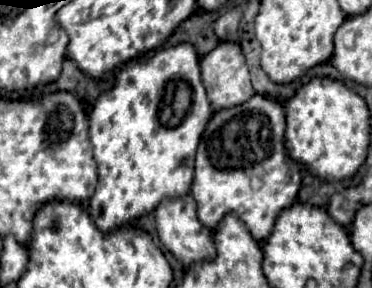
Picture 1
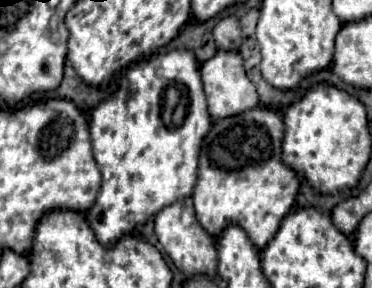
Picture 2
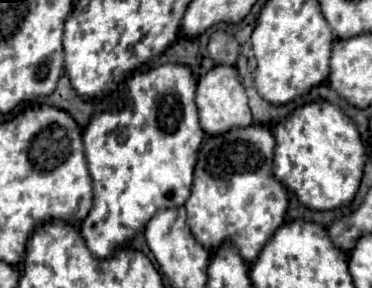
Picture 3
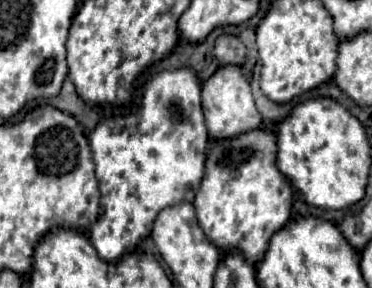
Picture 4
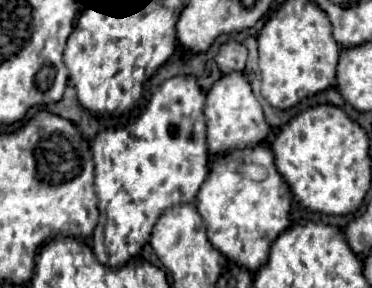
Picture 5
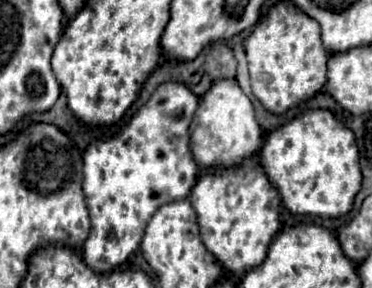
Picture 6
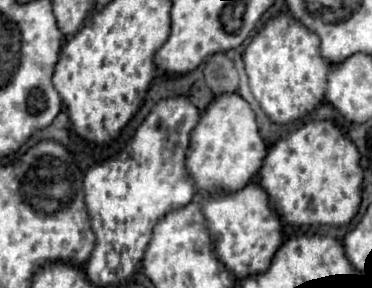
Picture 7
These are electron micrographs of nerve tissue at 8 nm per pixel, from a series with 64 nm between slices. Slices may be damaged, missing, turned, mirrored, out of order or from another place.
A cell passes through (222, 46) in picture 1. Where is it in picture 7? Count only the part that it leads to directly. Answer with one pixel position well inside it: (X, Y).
(226, 149)

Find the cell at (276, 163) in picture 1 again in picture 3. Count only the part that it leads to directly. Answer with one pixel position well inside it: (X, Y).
(235, 199)

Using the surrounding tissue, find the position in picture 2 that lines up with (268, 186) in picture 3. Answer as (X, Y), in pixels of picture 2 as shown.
(275, 178)

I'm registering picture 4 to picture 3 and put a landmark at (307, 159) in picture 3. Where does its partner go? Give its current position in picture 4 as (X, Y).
(313, 150)

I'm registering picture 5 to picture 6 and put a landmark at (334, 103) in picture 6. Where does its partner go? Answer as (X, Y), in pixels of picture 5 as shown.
(345, 105)

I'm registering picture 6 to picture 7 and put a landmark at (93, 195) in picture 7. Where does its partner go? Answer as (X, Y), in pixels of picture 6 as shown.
(92, 187)

